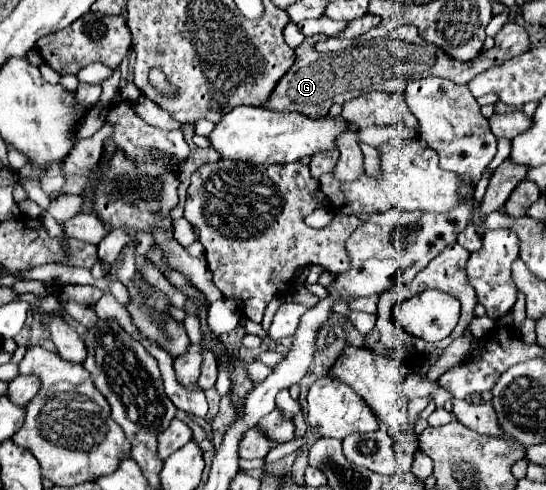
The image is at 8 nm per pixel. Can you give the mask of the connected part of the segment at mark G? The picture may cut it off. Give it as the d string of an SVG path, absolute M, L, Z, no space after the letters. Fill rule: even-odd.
M506 23L494 37L496 45L488 51L482 51L480 55L476 55L474 59L470 61L456 61L452 59L450 55L444 55L444 51L440 51L436 45L424 41L418 33L416 33L416 27L412 25L400 25L396 27L394 31L390 31L388 35L384 37L378 37L378 39L370 39L362 45L354 45L354 47L348 47L344 51L332 51L332 53L318 53L314 49L314 43L316 39L314 37L306 37L304 43L300 47L296 47L296 63L290 67L290 71L276 83L274 91L270 93L270 97L262 103L262 107L268 107L272 111L296 111L296 113L302 113L302 115L308 115L310 119L320 119L324 115L328 115L330 107L334 103L338 105L344 105L348 99L356 99L360 95L366 95L370 91L384 91L384 93L402 93L406 83L412 81L412 79L426 79L426 77L446 77L446 79L452 79L454 83L460 83L460 85L468 85L470 79L474 79L478 73L486 71L488 67L494 67L494 65L500 65L504 63L506 59L512 59L516 55L522 55L524 51L528 51L528 35L526 35L526 29L522 25L516 25L516 23Z

